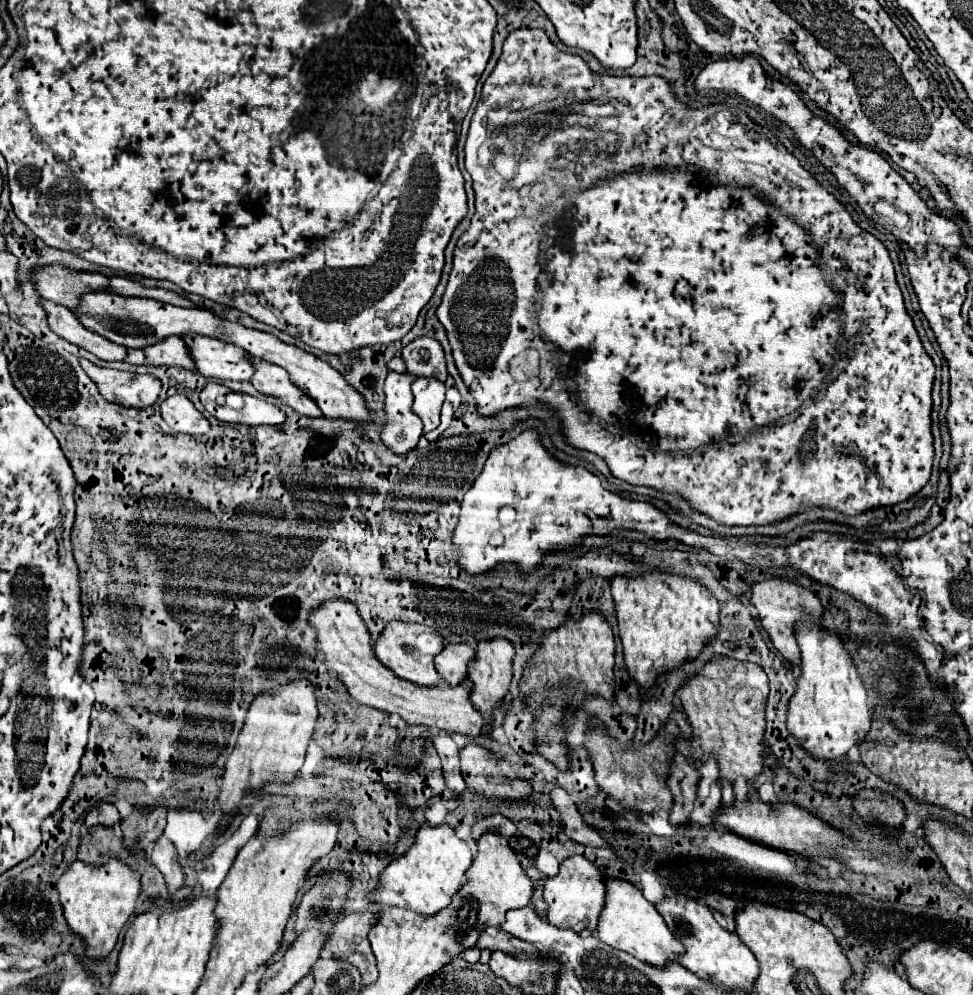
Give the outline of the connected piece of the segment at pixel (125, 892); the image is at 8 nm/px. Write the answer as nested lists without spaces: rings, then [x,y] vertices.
[[[75,860],[59,878],[57,890],[67,926],[85,942],[85,956],[91,960],[103,960],[109,956],[109,952],[115,948],[121,928],[135,910],[139,896],[139,872],[133,872],[119,860],[109,860],[101,868]]]

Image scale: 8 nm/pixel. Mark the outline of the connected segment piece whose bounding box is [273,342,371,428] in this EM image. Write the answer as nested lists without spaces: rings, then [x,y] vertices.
[[[279,342],[279,350],[275,352],[277,358],[275,358],[273,364],[281,366],[281,368],[285,368],[285,370],[289,372],[291,380],[293,380],[307,396],[311,396],[311,398],[317,402],[317,406],[321,408],[323,416],[327,416],[327,418],[347,418],[347,420],[351,418],[351,420],[357,420],[357,422],[361,424],[361,428],[365,428],[365,426],[369,424],[371,416],[369,416],[369,410],[365,408],[363,396],[361,396],[355,388],[351,388],[351,386],[345,382],[345,378],[343,378],[335,368],[331,368],[327,362],[323,362],[321,358],[317,358],[317,356],[313,356],[313,354],[301,354],[301,356],[299,356],[299,354],[295,354],[293,350],[295,350],[295,346]]]

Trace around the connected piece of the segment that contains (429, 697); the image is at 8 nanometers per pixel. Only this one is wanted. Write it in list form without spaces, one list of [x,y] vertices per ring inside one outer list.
[[[347,600],[325,602],[319,610],[311,612],[311,624],[317,628],[319,634],[317,650],[325,654],[325,666],[347,686],[349,694],[357,702],[377,708],[381,712],[399,714],[407,724],[421,724],[471,738],[481,736],[479,730],[483,726],[483,716],[469,702],[469,692],[471,692],[469,678],[455,688],[451,688],[449,684],[421,688],[417,684],[399,680],[397,676],[393,676],[389,668],[385,668],[373,656],[371,636],[367,632],[367,626],[357,614],[357,608],[353,608],[353,604]]]

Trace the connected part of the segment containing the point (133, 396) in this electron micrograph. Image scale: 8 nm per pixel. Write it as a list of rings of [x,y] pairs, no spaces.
[[[79,360],[85,374],[97,384],[99,394],[119,406],[127,408],[147,408],[157,402],[161,392],[161,382],[151,374],[119,372],[111,368],[99,368],[89,360]]]

